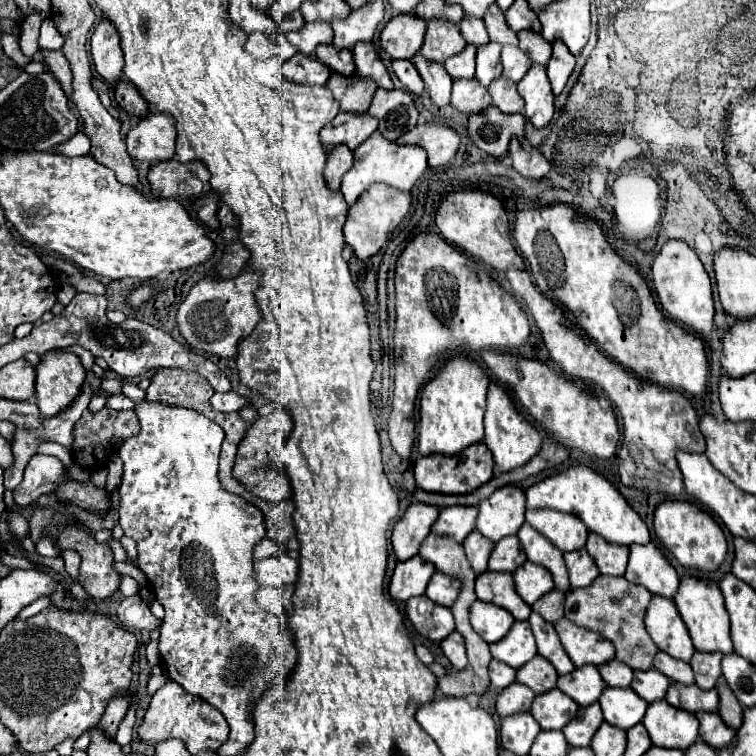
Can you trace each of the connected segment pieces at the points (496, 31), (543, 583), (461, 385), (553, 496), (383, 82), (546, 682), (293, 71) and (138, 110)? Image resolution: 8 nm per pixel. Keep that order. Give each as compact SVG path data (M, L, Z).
M493 3L485 13L485 25L489 31L489 39L501 45L517 45L517 33L511 31L511 27L505 21L503 11Z
M525 561L515 573L515 589L519 593L519 597L533 605L539 597L543 597L545 593L549 593L553 589L553 577L551 573L537 565L537 563L531 563L531 561Z
M465 357L449 359L435 377L423 387L419 401L419 453L455 455L461 449L483 441L485 395L489 387L487 373Z
M571 465L563 473L551 475L535 485L531 485L527 491L527 507L529 509L557 509L563 513L575 513L589 531L599 533L611 543L619 545L633 545L633 543L649 543L651 535L645 525L645 521L637 515L637 511L627 503L627 499L619 493L617 487L613 487L605 477L601 477L597 471L593 471L587 465Z
M371 41L355 43L353 59L355 59L357 71L361 75L373 77L377 81L377 85L383 87L383 89L393 89L391 77L389 77L385 65L383 65L383 61L381 61L381 57L379 57L379 53L377 53L377 49L375 49L375 45Z
M535 655L531 661L527 661L523 667L517 669L517 681L531 687L535 693L545 693L555 687L557 683L557 671L555 667L545 659Z
M297 53L295 57L291 57L291 61L285 61L283 75L295 83L325 85L327 79L331 77L331 69L327 69L327 65L323 65L315 57L307 57L303 53Z
M119 81L115 85L115 101L125 107L125 111L129 111L131 115L143 117L147 113L147 101L135 89L135 85L129 85L129 81Z

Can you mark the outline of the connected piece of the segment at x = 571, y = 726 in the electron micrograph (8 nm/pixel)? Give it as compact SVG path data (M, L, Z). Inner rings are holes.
M593 703L589 707L579 707L577 715L563 729L567 743L571 747L587 747L601 723L603 723L603 713L599 703Z

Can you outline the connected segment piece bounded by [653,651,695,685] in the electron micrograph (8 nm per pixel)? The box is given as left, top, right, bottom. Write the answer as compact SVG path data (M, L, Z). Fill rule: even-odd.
M659 651L653 659L653 667L659 669L661 673L665 673L671 681L677 681L677 683L683 683L683 685L691 685L695 683L693 679L693 673L691 673L691 665L685 663L685 661L679 661L663 651Z

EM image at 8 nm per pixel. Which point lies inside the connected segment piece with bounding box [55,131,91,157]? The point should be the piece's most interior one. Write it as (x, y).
(79, 145)

